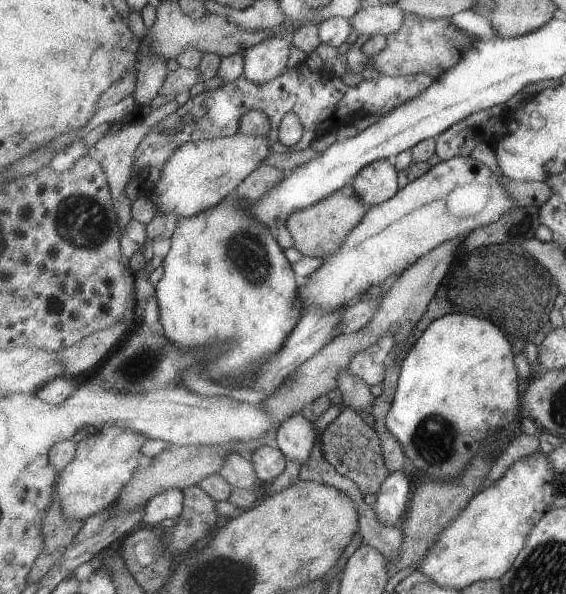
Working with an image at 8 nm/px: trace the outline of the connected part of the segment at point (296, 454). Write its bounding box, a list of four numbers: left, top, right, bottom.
[273,414,317,465]

